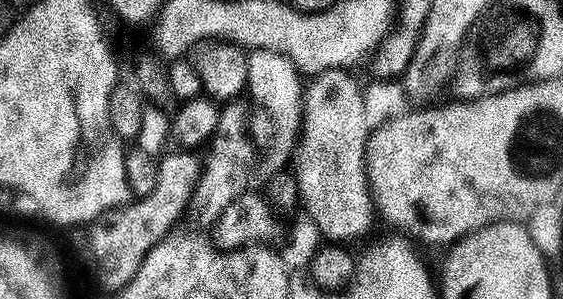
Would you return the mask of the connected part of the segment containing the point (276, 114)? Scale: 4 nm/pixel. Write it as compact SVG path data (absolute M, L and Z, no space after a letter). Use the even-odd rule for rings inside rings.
M252 51L247 56L249 61L249 81L247 91L258 106L264 107L271 118L271 146L266 148L261 163L268 167L268 172L280 172L292 162L303 129L303 102L305 79L299 70L281 53L272 51Z

